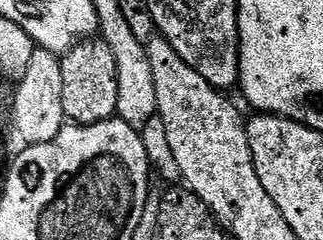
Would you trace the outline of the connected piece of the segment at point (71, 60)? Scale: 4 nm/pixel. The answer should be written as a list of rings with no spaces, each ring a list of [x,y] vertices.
[[[89,36],[76,43],[60,58],[62,68],[62,108],[69,123],[89,126],[116,114],[118,76],[114,53],[100,36]]]

